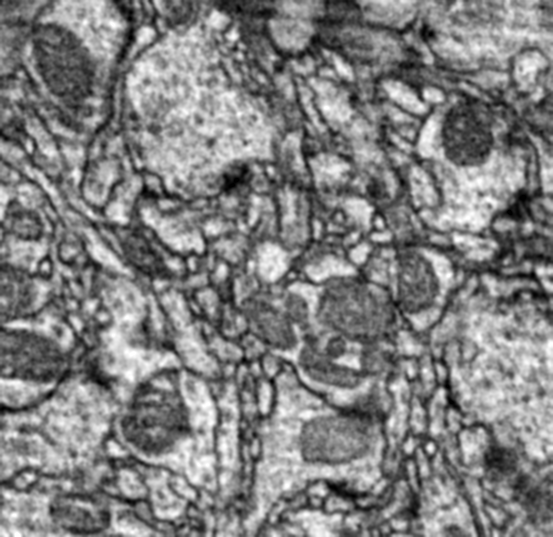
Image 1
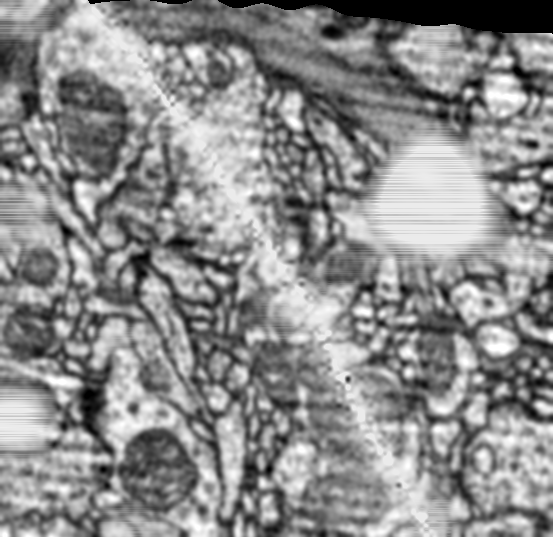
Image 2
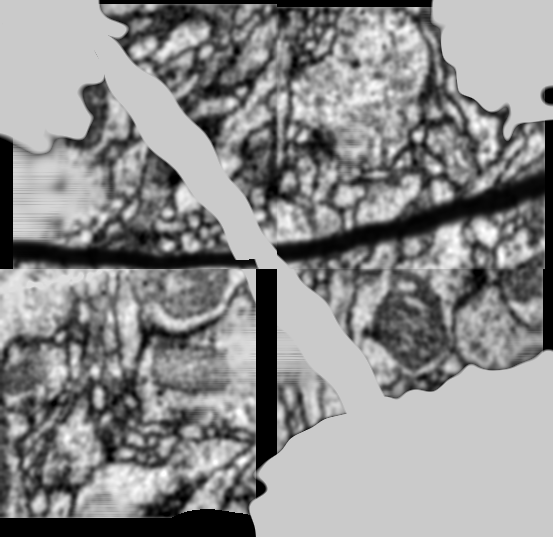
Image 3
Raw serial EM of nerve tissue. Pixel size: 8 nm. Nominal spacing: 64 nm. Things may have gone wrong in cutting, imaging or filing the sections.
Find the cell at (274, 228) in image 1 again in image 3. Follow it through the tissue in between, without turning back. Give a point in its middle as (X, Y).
(288, 188)

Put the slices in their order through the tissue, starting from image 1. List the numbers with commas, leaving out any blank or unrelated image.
1, 3, 2

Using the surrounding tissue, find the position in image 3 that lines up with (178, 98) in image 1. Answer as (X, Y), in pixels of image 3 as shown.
(380, 69)

